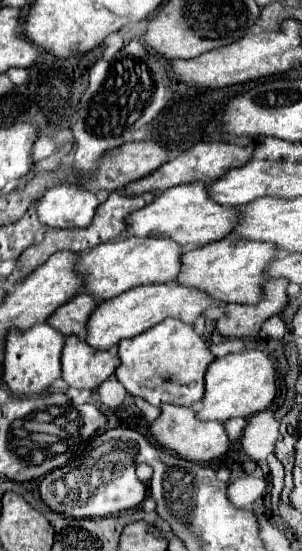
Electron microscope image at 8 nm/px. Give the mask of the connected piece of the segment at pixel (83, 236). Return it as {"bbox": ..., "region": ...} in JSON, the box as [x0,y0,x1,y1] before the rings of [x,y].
{"bbox":[18,191,154,273],"region":[[[122,191],[110,193],[110,197],[108,197],[104,203],[98,205],[96,215],[94,215],[94,219],[92,219],[92,223],[90,223],[88,227],[84,227],[84,229],[46,229],[44,241],[38,243],[38,245],[28,247],[28,249],[18,257],[18,269],[26,271],[26,273],[32,273],[32,271],[34,271],[36,267],[40,267],[50,255],[54,255],[54,253],[58,253],[58,251],[84,253],[84,251],[88,251],[88,249],[92,249],[92,247],[96,247],[96,245],[100,245],[100,243],[114,241],[114,239],[122,237],[124,231],[126,231],[126,223],[124,223],[126,215],[132,213],[132,211],[136,211],[136,209],[140,209],[140,207],[144,207],[144,205],[150,203],[152,199],[154,199],[154,193],[152,193],[152,195],[146,193],[146,195],[138,195],[138,197],[126,197],[126,195],[122,195]]]}

